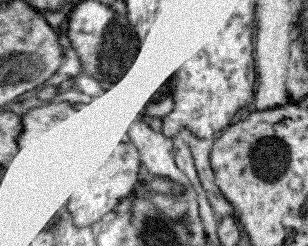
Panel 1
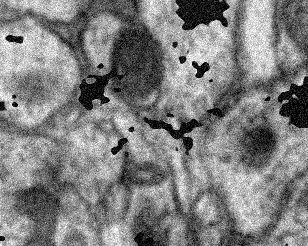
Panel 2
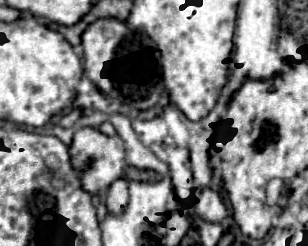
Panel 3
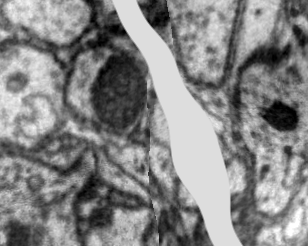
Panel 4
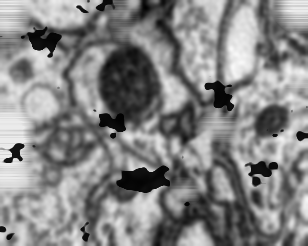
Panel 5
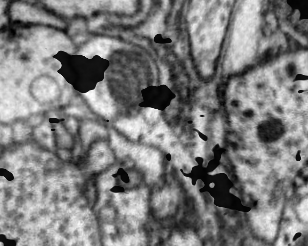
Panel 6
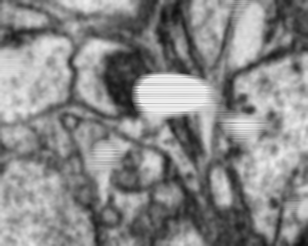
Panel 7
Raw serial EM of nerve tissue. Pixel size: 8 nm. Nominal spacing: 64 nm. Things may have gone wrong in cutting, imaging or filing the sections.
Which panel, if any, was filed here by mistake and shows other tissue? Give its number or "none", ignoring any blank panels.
none

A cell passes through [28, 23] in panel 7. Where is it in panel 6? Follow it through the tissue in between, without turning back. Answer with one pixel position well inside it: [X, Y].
[20, 13]

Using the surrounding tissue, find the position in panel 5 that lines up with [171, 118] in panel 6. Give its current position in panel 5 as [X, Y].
[172, 133]

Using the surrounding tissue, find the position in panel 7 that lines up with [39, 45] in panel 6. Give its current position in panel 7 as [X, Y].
[41, 49]

